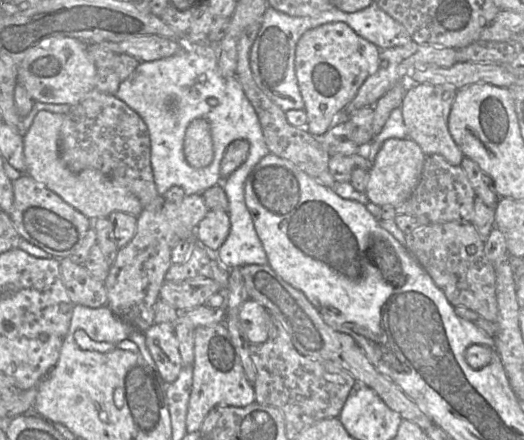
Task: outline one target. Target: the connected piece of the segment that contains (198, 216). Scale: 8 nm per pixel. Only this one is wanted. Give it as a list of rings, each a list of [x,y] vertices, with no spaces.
[[[186,195],[179,203],[165,201],[160,209],[143,208],[137,216],[137,230],[132,240],[118,250],[104,281],[107,290],[106,306],[135,329],[145,332],[154,321],[154,305],[160,299],[165,275],[173,264],[173,247],[181,240],[192,240],[195,227],[210,210],[201,195]]]

